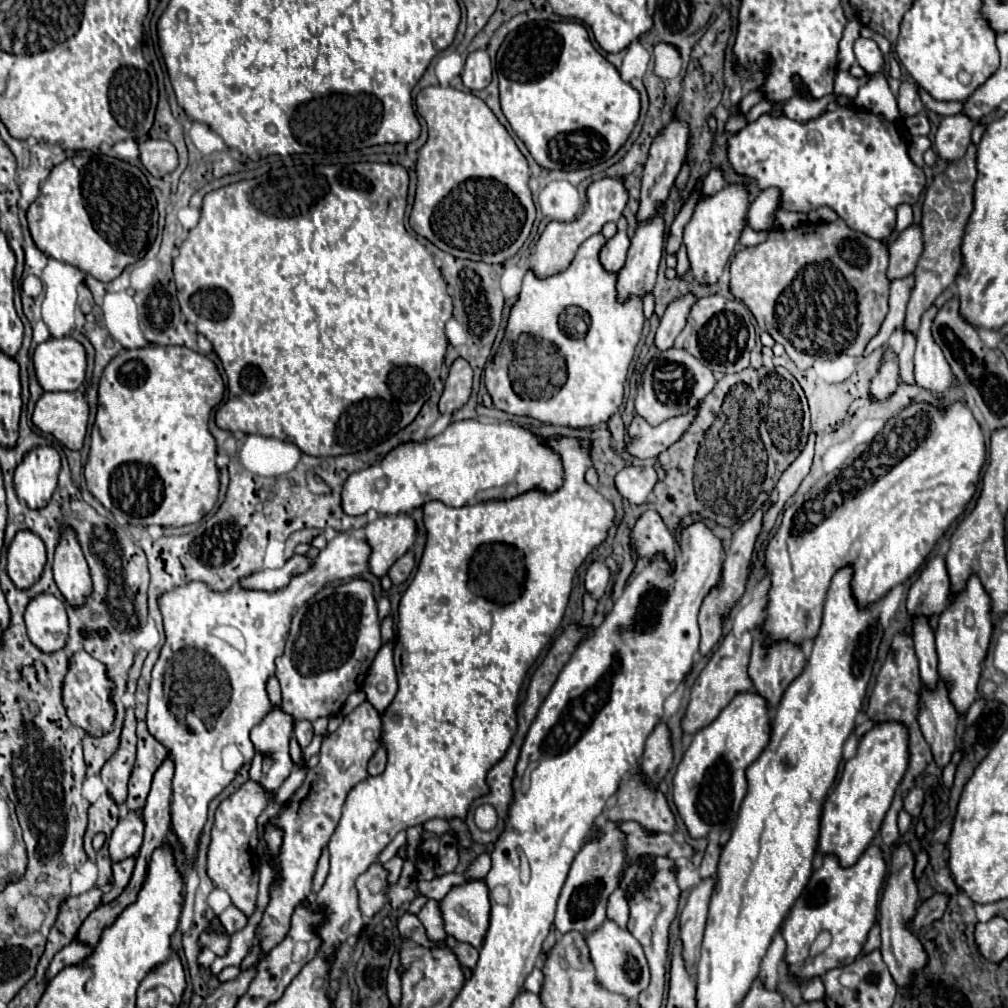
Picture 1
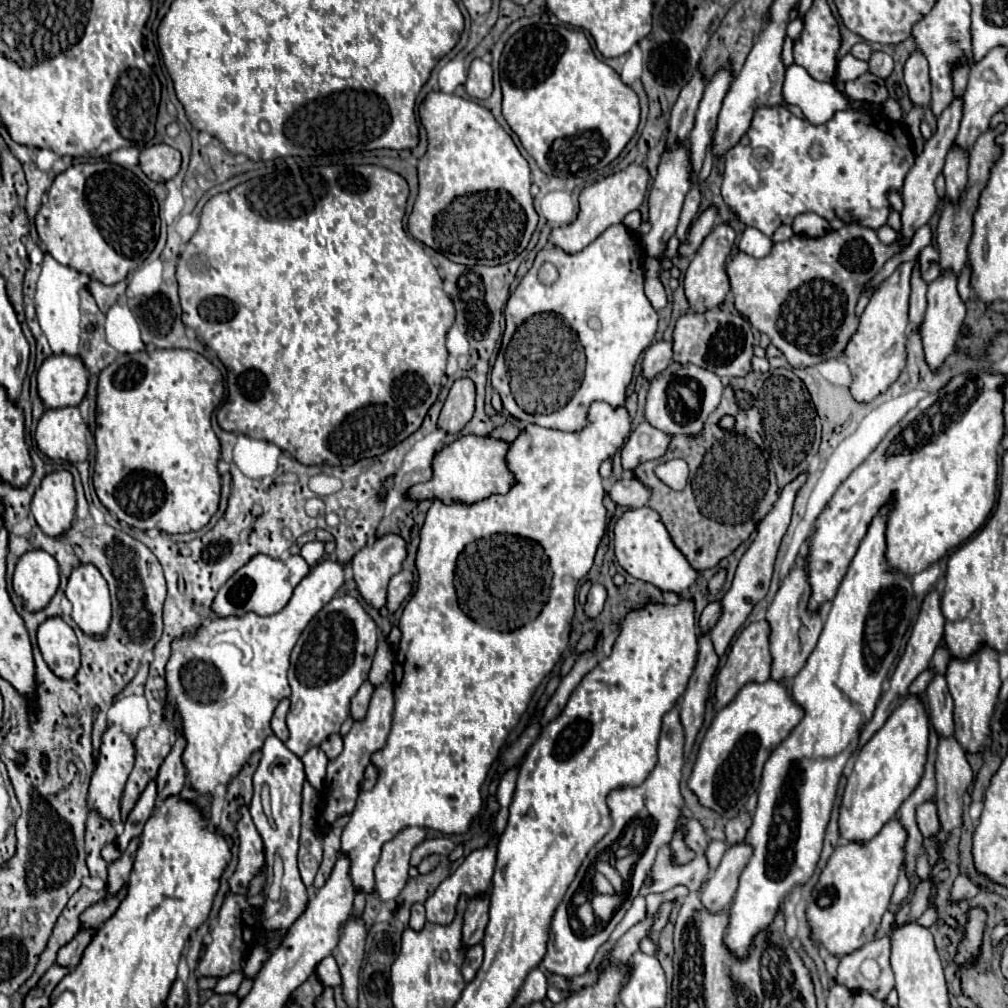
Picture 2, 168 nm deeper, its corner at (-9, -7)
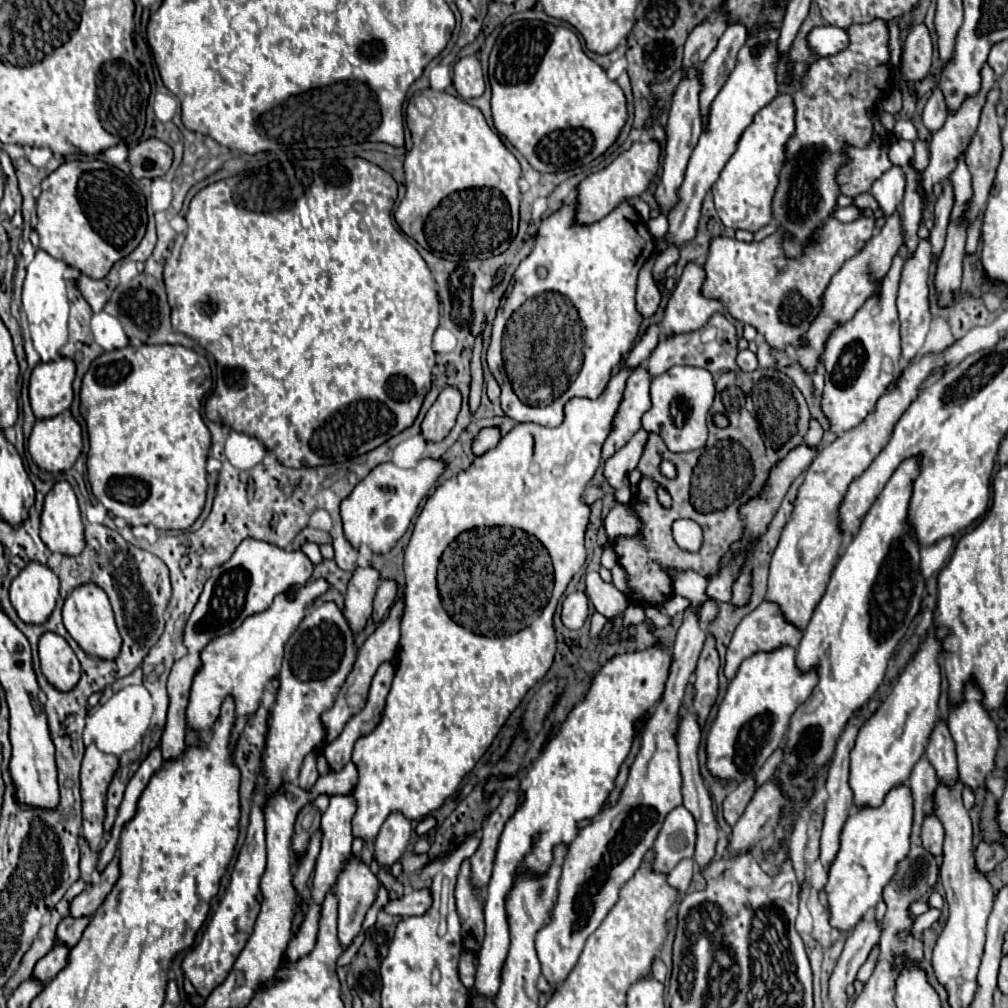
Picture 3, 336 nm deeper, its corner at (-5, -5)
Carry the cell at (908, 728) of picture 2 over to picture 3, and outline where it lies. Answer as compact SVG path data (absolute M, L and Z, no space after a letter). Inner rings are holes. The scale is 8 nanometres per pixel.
M927 637L915 659L905 667L905 671L899 675L899 679L893 683L891 693L879 707L879 713L875 717L869 717L865 725L859 729L855 747L851 751L851 769L849 769L849 787L853 791L853 803L857 809L863 807L879 807L885 799L885 795L897 787L903 785L909 777L913 765L921 759L925 753L925 745L929 741L929 733L935 727L937 719L937 699L939 699L939 687L941 687L941 649L939 641L935 637Z

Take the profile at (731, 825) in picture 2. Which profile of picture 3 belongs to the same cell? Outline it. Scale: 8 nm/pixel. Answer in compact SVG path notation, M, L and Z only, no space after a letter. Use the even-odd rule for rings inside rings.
M745 779L741 785L735 787L735 791L731 791L725 797L725 801L723 801L723 817L725 817L725 821L729 825L735 825L739 821L745 807L749 805L753 793L755 793L755 779Z

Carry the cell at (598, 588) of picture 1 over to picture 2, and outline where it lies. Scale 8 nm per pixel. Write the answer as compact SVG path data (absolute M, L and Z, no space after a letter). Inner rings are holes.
M593 583L593 587L589 589L589 595L587 595L587 605L583 607L585 609L585 615L589 619L595 619L601 611L603 611L603 603L605 603L605 587L599 585L599 583Z

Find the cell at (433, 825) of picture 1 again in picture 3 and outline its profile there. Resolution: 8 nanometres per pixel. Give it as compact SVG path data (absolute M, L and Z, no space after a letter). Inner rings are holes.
M393 813L383 823L375 839L375 859L381 869L391 871L393 863L401 861L411 837L411 823L401 815Z

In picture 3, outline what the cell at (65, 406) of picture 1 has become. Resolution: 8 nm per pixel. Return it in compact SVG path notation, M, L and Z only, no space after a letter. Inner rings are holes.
M71 411L35 421L29 437L29 453L33 461L49 473L71 469L81 453L81 447L81 427Z

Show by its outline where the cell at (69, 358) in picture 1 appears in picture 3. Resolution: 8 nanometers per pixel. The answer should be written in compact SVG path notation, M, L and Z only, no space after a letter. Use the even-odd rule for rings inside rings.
M59 357L49 363L39 363L29 381L29 397L35 417L55 417L71 407L73 401L75 361Z

